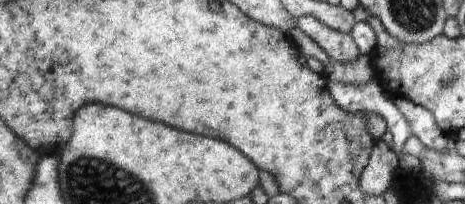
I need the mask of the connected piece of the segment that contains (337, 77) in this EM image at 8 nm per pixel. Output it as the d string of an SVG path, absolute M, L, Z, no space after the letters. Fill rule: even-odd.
M360 52L359 55L348 63L329 61L323 67L322 72L334 83L362 85L373 79L373 70L375 69L369 55Z

